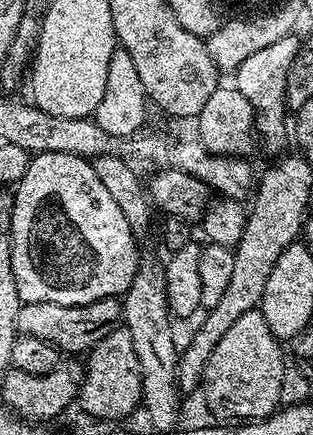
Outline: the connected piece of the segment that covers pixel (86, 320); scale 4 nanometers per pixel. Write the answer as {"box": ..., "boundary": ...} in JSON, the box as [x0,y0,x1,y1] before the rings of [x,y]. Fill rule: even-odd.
{"box":[16,297,121,355],"boundary":[[[107,297],[85,305],[63,305],[62,303],[21,304],[16,320],[16,328],[25,337],[46,339],[46,343],[59,347],[61,354],[84,355],[87,354],[89,349],[93,349],[112,329],[117,328],[121,321],[121,302],[115,297]]]}

